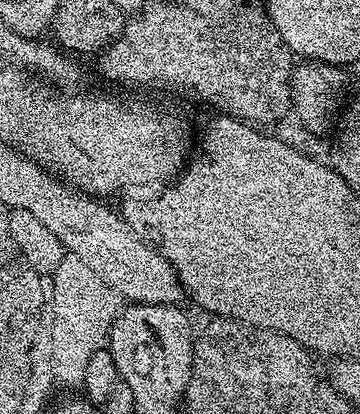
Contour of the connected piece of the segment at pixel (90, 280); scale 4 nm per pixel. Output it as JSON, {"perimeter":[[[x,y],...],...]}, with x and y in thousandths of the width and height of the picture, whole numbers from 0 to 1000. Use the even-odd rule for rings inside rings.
{"perimeter":[[[181,614],[178,628],[156,655],[142,657],[139,671],[139,787],[150,814],[153,923],[167,930],[222,930],[250,862],[303,836],[311,785],[328,758],[328,715],[314,693],[294,688],[294,679],[283,679],[283,669],[272,669],[272,659],[261,659],[261,650],[250,650],[250,640],[228,630],[228,621]]]}

